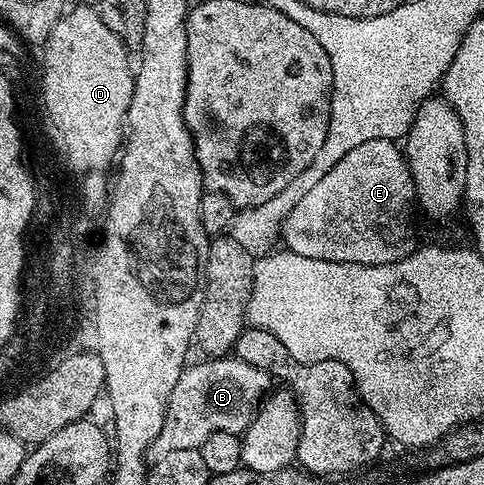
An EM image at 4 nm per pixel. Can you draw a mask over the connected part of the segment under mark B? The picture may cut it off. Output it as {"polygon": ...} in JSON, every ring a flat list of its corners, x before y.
{"polygon":[[206,358,203,361,203,364,191,363,182,369,180,382,176,382,172,398,168,398,164,426,160,426,160,434,156,434,152,449,155,457,172,450,201,449,202,443,217,432,241,436,271,391,272,377,247,362,237,358]]}

